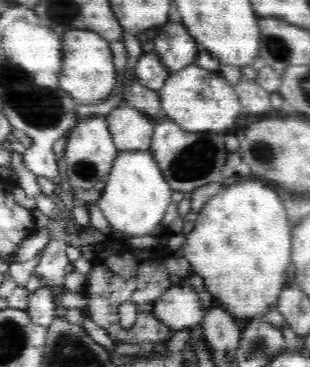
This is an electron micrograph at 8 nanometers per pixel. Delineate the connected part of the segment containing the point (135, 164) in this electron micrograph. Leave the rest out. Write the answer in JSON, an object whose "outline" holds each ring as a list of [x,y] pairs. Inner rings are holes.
{"outline":[[[150,149],[119,152],[96,201],[96,206],[109,220],[111,231],[108,237],[122,241],[127,236],[151,234],[162,225],[165,211],[173,203],[173,192]]]}

